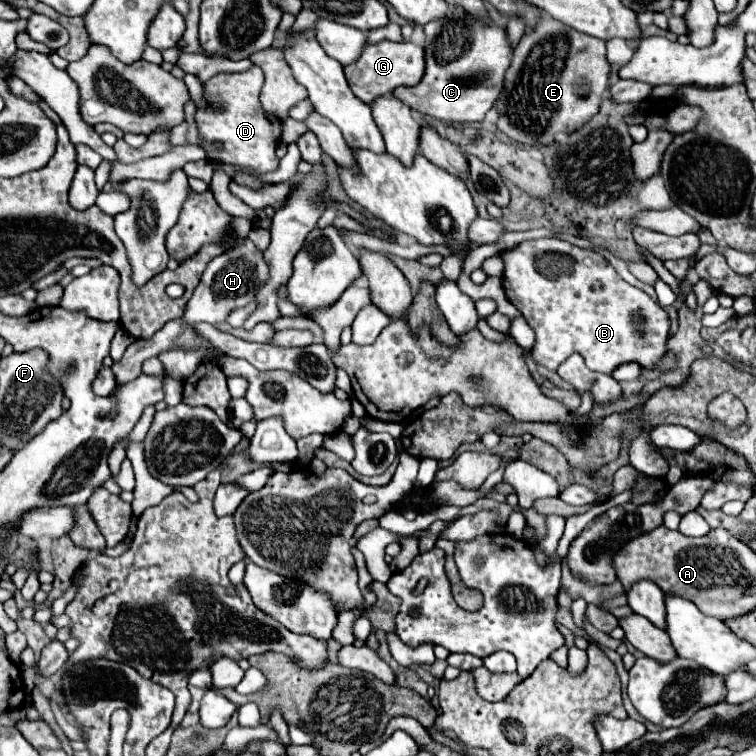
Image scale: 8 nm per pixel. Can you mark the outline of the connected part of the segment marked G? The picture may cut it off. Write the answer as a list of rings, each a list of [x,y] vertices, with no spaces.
[[[388,40],[368,44],[366,50],[362,52],[362,58],[346,66],[344,72],[352,92],[360,96],[360,100],[364,100],[366,104],[372,104],[380,96],[390,96],[392,90],[398,86],[416,86],[422,80],[426,72],[424,48],[414,46],[412,42],[388,42]]]

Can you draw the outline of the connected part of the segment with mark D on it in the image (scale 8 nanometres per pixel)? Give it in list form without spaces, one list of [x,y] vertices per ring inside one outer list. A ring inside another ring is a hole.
[[[258,66],[240,74],[218,74],[206,82],[206,100],[210,106],[218,106],[218,110],[196,110],[196,122],[206,142],[222,144],[222,150],[208,148],[210,160],[244,166],[258,174],[278,170],[276,149],[281,142],[281,123],[274,126],[260,106],[258,96],[263,84],[264,74]]]

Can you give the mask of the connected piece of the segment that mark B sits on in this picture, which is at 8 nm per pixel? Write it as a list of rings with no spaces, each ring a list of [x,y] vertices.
[[[540,238],[514,246],[504,252],[502,258],[506,266],[502,286],[506,290],[506,298],[522,312],[528,326],[536,332],[532,358],[538,366],[558,370],[572,352],[580,352],[588,368],[602,374],[612,374],[614,368],[626,362],[638,362],[646,370],[654,370],[662,364],[670,334],[670,318],[666,310],[644,290],[622,280],[600,252],[578,248],[560,238]]]

